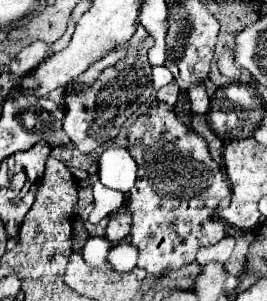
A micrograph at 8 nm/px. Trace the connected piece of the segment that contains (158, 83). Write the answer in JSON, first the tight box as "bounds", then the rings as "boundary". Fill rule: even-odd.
{"bounds":[152,66,174,90],"boundary":[[[160,66],[160,68],[154,68],[152,70],[152,74],[154,74],[154,90],[160,90],[162,86],[166,86],[166,84],[170,84],[172,80],[174,80],[174,76],[164,68],[164,66]]]}

